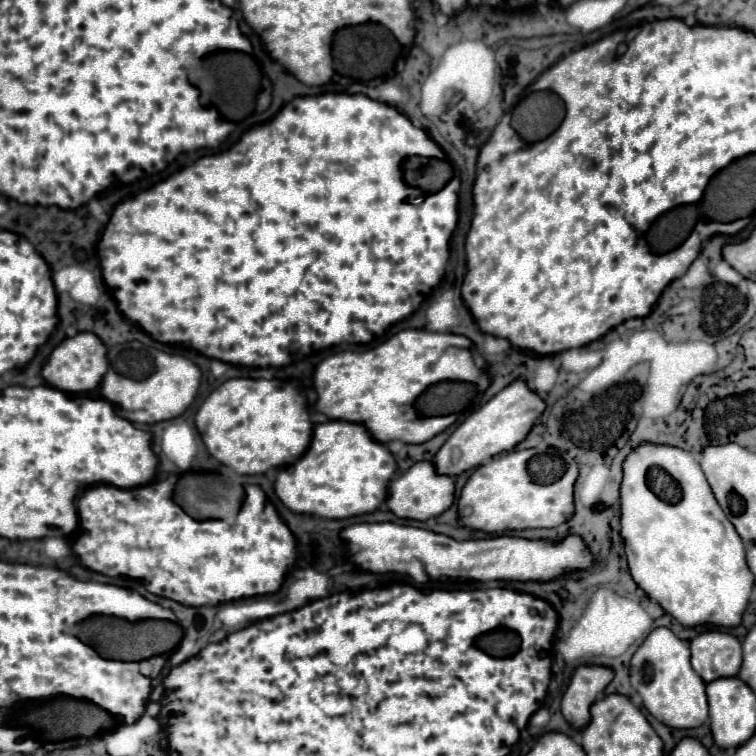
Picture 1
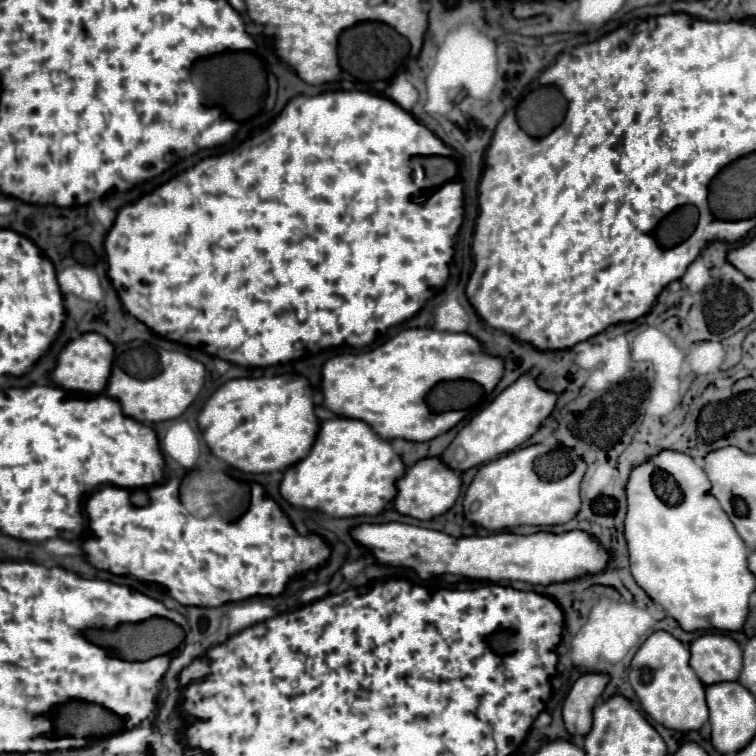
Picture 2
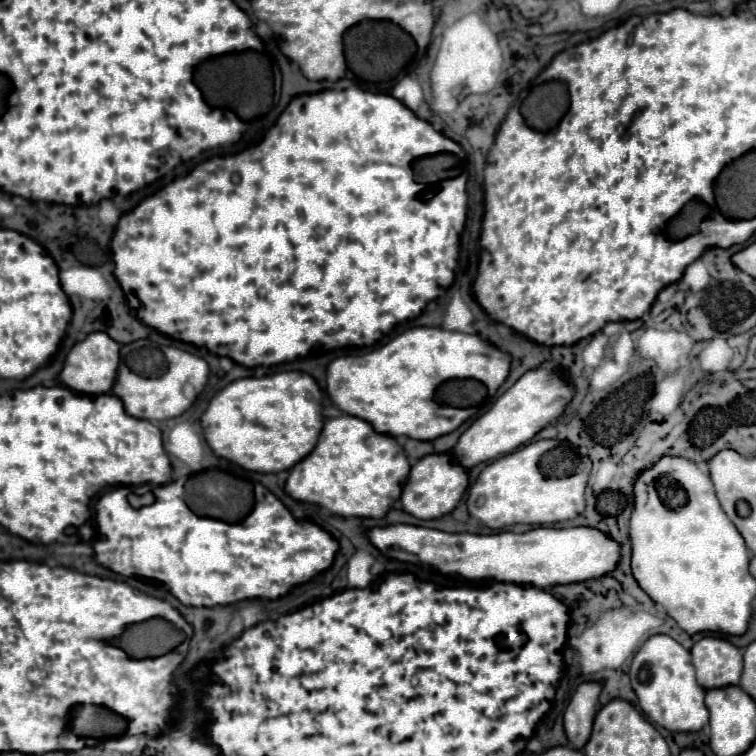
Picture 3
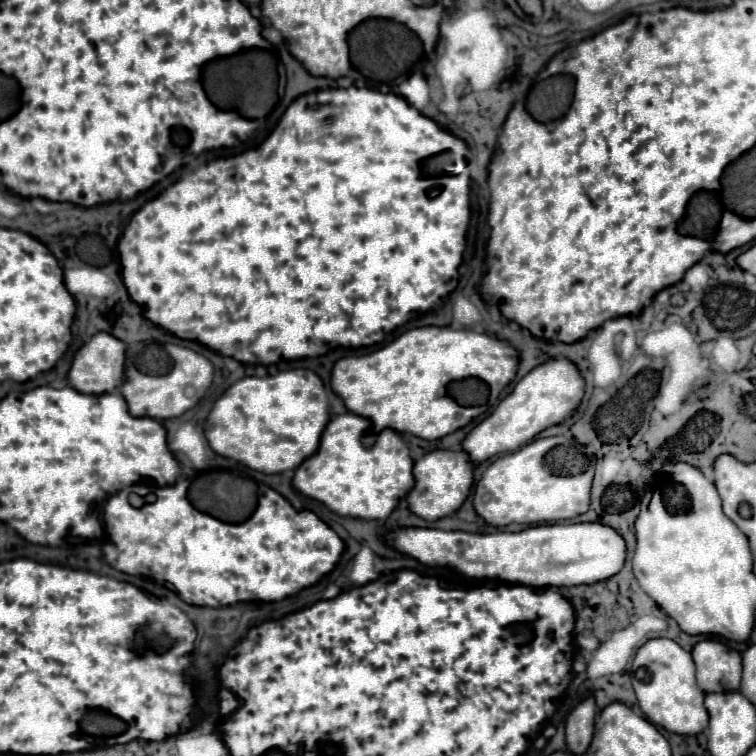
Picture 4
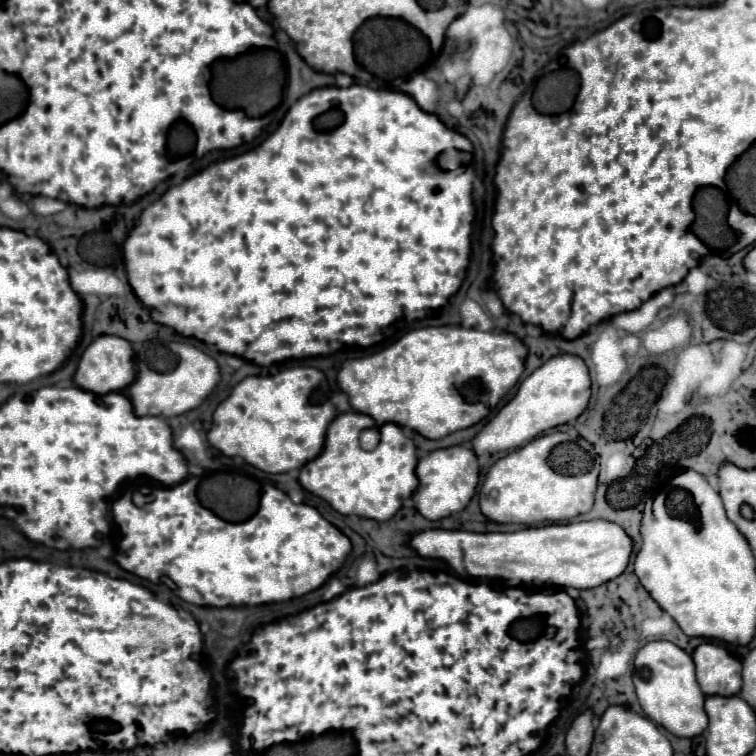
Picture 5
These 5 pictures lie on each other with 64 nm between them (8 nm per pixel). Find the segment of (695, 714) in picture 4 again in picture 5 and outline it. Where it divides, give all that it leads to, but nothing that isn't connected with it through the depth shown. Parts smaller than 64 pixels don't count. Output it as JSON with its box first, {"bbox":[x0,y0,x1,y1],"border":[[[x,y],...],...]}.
{"bbox":[634,640,708,738],"border":[[[656,640],[648,642],[636,654],[634,686],[644,714],[668,732],[680,738],[700,736],[708,728],[708,716],[704,712],[704,694],[694,676],[692,658],[672,642]]]}

